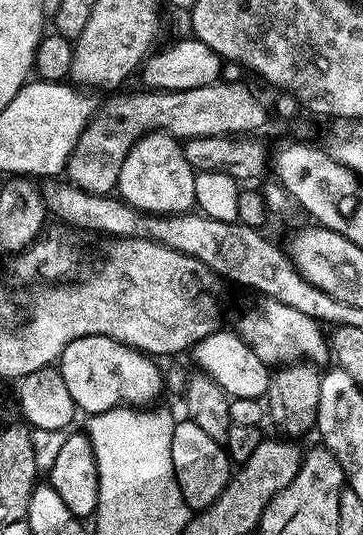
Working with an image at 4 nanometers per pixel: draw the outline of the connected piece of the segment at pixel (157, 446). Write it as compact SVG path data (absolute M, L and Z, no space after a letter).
M124 405L92 415L86 421L85 433L90 437L97 457L98 499L131 503L135 499L135 491L147 491L147 483L151 483L151 479L167 483L167 431L173 431L175 427L167 427L167 419L163 419L163 415L146 415L142 408Z

